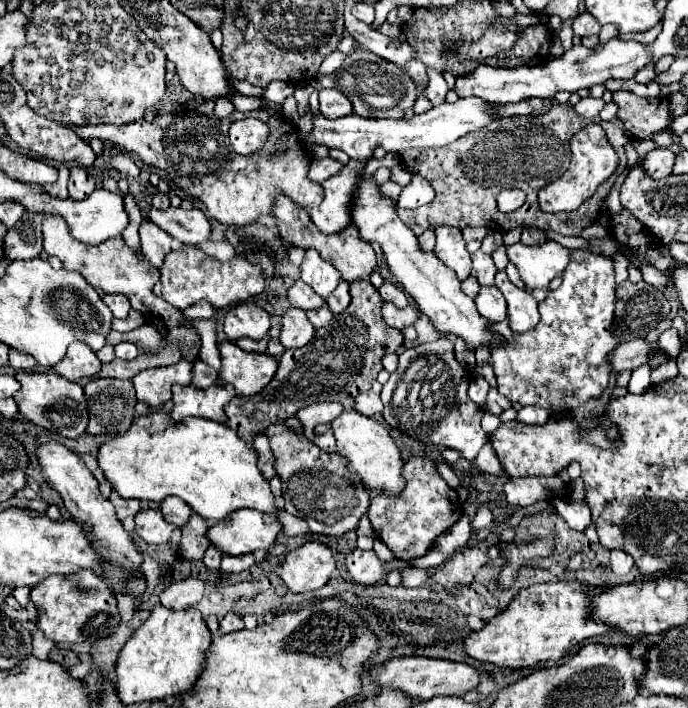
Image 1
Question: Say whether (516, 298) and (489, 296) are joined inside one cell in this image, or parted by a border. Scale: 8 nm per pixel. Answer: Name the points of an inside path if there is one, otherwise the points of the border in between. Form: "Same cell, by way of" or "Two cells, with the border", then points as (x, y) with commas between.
Two cells, with the border (494, 285), (497, 286), (497, 288), (503, 293), (503, 296), (507, 301), (508, 319)

